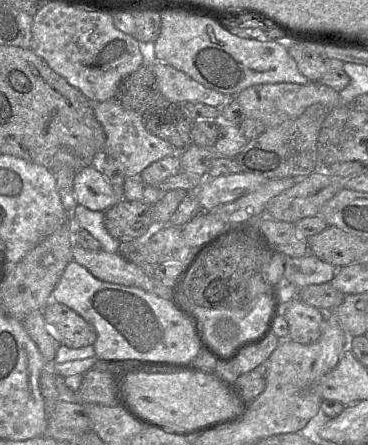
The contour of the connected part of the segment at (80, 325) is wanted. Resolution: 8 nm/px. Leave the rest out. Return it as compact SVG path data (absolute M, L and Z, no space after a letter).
M51 301L43 309L43 314L53 337L60 345L78 349L94 344L94 328L68 306Z

